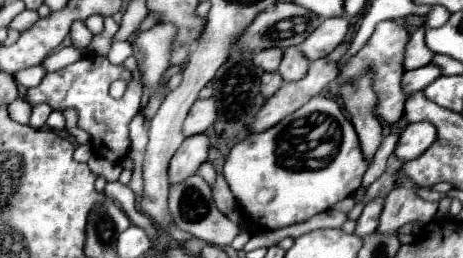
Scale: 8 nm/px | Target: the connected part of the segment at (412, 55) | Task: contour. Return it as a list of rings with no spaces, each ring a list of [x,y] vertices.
[[[418,28],[418,30],[412,32],[410,42],[406,46],[406,58],[404,58],[404,68],[406,70],[416,70],[416,68],[422,68],[422,66],[432,62],[434,52],[428,50],[424,34],[426,34],[424,28]]]

